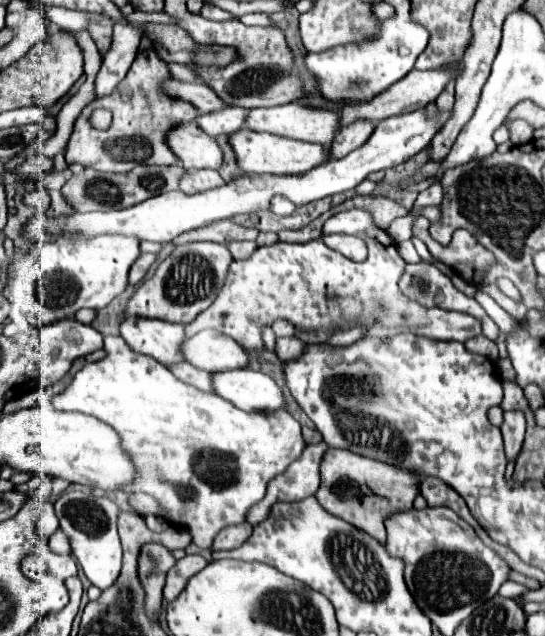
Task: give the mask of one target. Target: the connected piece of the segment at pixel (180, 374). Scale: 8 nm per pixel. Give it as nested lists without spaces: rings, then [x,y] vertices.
[[[184,364],[184,366],[174,366],[172,374],[178,380],[182,380],[182,382],[186,382],[186,384],[190,384],[190,386],[202,390],[202,392],[214,392],[214,388],[212,388],[212,374],[206,372],[206,370],[194,368],[192,364]]]

